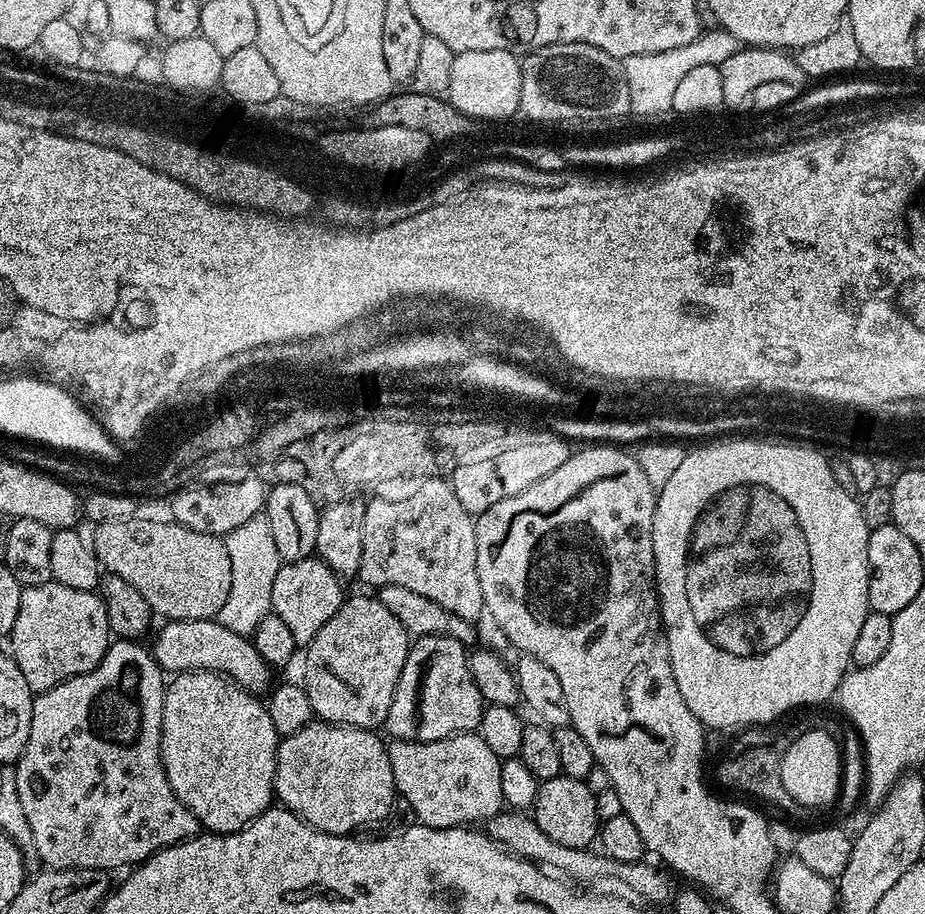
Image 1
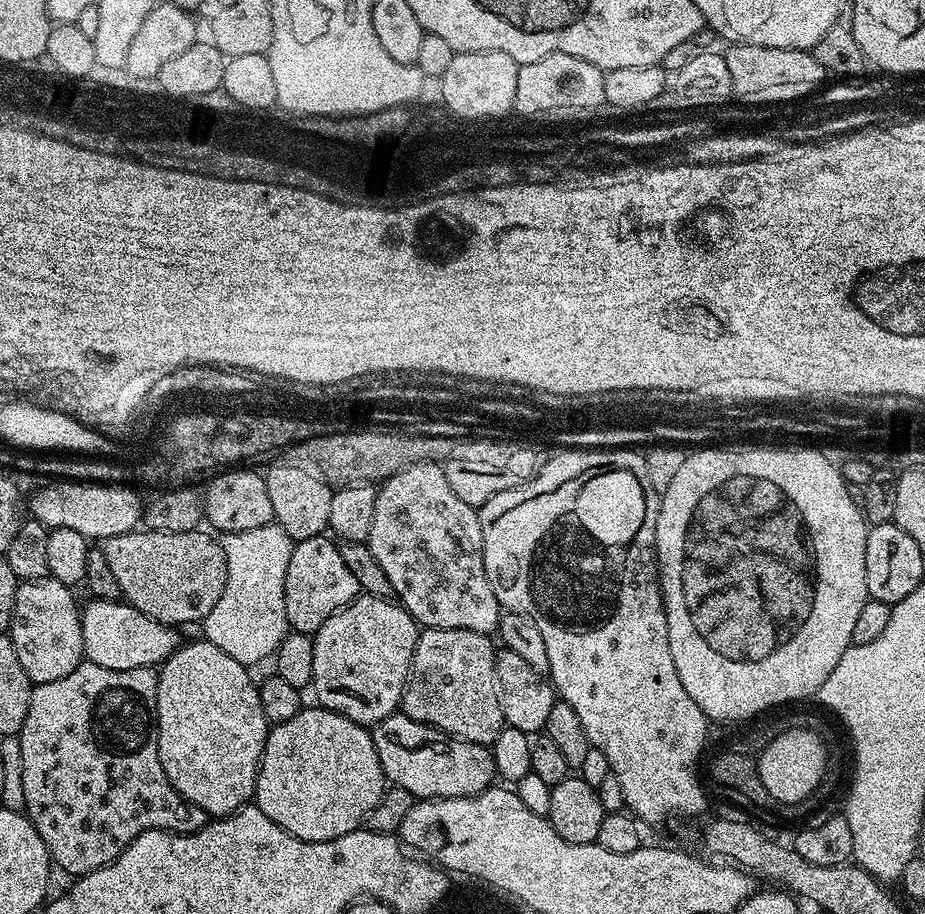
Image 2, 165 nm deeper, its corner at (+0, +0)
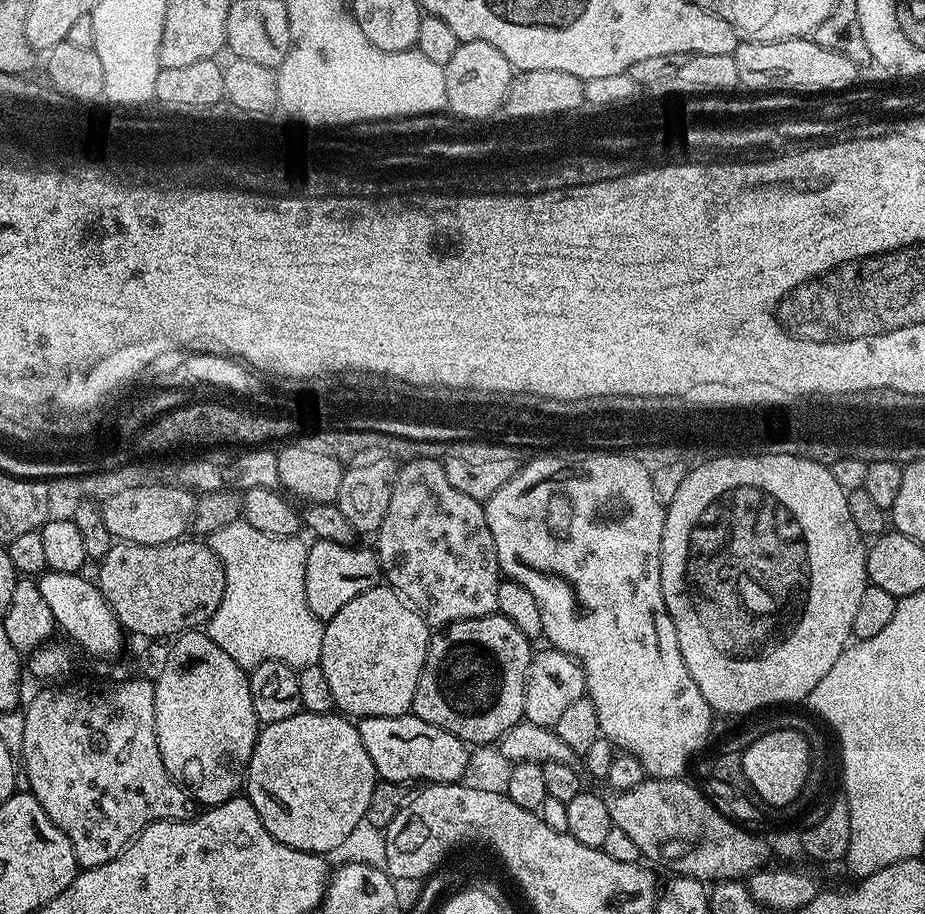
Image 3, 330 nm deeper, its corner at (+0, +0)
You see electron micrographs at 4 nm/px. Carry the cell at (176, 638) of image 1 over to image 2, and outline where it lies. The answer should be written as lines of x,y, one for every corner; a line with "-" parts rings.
89,599
88,604
81,607
80,621
82,622
82,638
85,659
94,665
103,666
110,670
132,670
138,668
152,668
159,666
180,647
182,637
171,624
163,624
146,614
142,614
136,607
122,600

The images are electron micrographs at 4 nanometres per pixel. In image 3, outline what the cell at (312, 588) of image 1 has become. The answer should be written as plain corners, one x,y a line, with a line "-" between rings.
316,540
308,544
306,554
306,606
314,610
320,620
327,622
350,602
350,598
358,598
366,590
377,587
381,583
380,562
371,547
360,548
350,544

